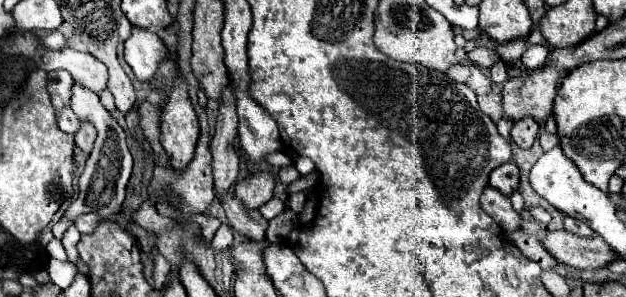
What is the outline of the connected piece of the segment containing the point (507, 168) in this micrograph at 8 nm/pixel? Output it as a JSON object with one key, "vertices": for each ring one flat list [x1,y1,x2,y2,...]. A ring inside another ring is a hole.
{"vertices":[[514,162,500,164,488,176,488,184,498,188,506,196,512,194,512,190,518,190,518,182,520,182,520,172,518,172,518,166]]}

